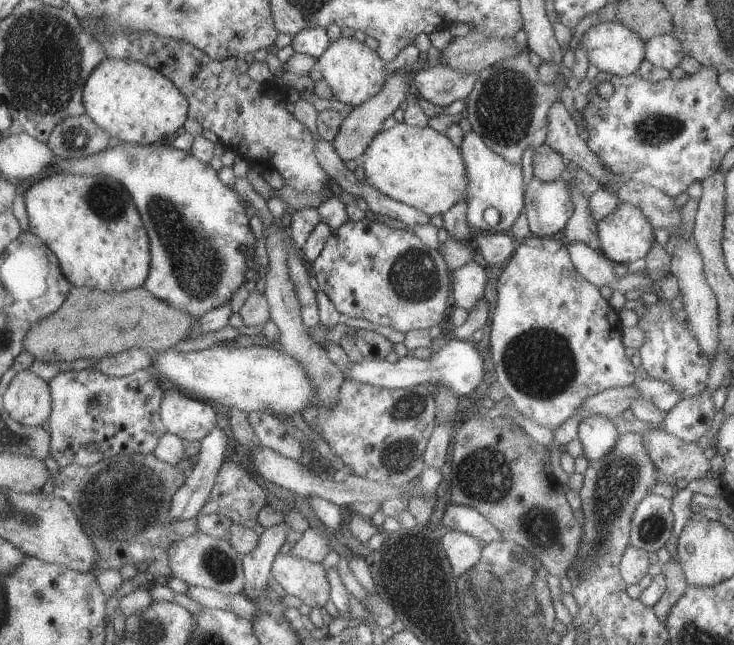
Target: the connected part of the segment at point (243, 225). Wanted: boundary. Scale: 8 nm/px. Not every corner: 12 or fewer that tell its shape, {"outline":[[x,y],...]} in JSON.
{"outline":[[165,143],[54,156],[146,224],[144,286],[196,319],[247,282],[247,201]]}

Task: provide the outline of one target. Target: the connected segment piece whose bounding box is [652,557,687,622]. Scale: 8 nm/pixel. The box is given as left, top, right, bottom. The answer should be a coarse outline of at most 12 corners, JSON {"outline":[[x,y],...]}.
{"outline":[[660,563],[665,588],[652,606],[663,622],[686,585],[680,564]]}

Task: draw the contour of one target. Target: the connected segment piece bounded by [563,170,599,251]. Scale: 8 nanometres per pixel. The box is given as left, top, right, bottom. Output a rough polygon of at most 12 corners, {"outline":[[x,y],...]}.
{"outline":[[569,181],[572,215],[563,236],[569,241],[582,241],[599,251],[597,232],[590,219],[588,196]]}

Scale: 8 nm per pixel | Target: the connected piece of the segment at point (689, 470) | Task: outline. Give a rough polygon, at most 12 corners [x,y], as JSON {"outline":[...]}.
{"outline":[[663,430],[640,434],[655,468],[679,486],[706,478],[697,443]]}

